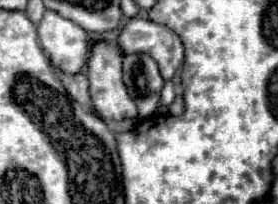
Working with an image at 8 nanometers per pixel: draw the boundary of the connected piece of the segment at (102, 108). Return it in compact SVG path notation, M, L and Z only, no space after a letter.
M97 39L93 41L91 47L91 57L87 61L89 73L89 95L91 95L91 107L93 113L101 119L113 119L113 121L123 121L123 119L133 119L137 117L137 107L133 103L133 99L127 95L127 87L123 83L123 71L121 71L121 63L123 63L123 53L119 51L117 45L105 41L105 39Z

